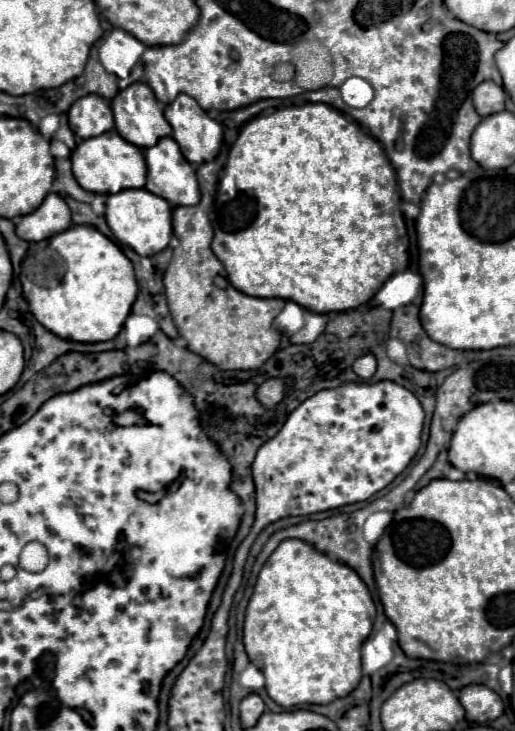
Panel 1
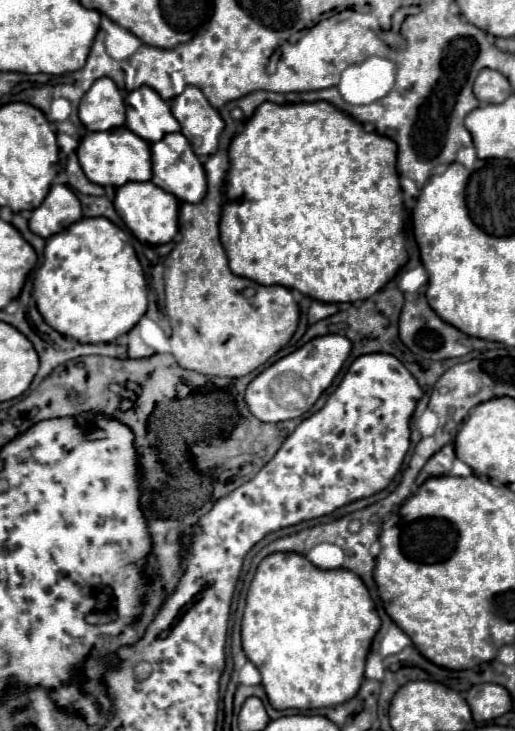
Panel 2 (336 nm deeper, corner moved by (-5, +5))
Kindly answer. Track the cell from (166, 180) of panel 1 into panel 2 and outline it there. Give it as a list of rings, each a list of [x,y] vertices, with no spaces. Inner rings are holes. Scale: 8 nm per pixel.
[[[180,132],[166,134],[162,142],[152,144],[152,162],[154,162],[152,182],[162,190],[174,194],[180,202],[200,202],[206,196],[206,174],[202,162],[192,152],[192,146],[184,138],[184,134]]]

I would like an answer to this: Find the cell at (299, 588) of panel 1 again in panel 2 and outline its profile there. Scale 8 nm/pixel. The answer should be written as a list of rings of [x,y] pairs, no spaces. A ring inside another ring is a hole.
[[[304,554],[266,556],[248,590],[242,618],[242,646],[262,674],[262,686],[276,710],[328,708],[350,700],[362,680],[364,662],[380,616],[362,582],[350,570],[320,570]]]

